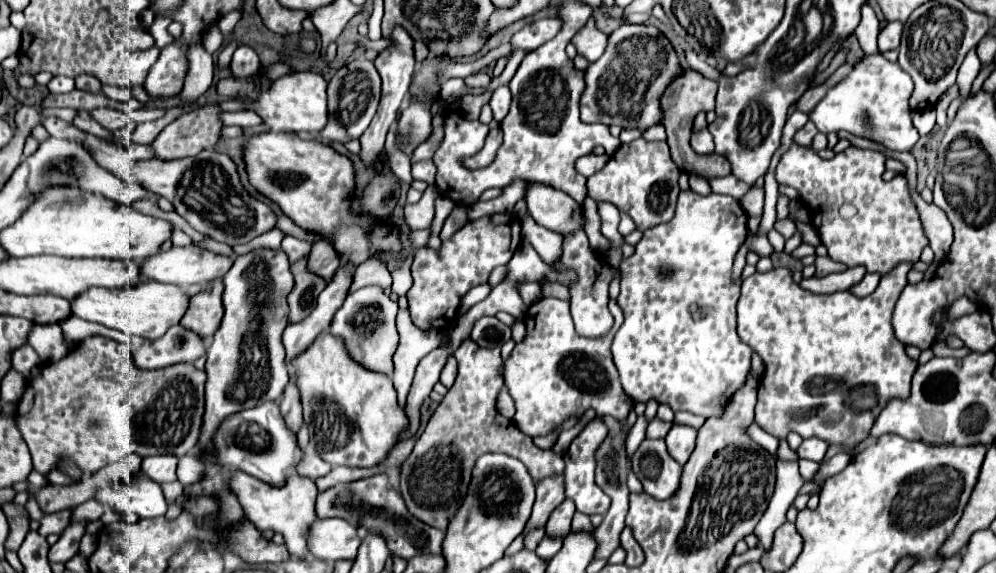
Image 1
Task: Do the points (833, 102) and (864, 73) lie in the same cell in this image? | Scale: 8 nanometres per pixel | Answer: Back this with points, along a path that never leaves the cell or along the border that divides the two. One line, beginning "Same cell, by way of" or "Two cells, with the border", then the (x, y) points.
Same cell, by way of (851, 85)

